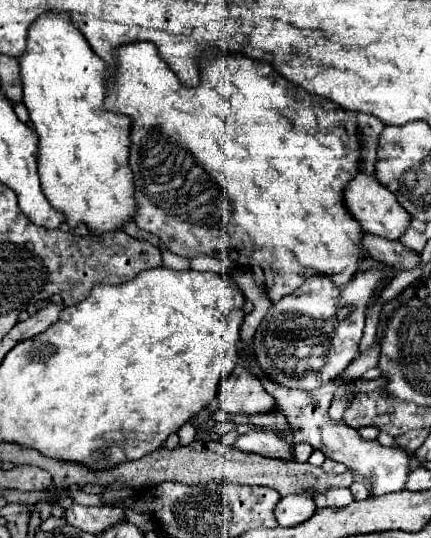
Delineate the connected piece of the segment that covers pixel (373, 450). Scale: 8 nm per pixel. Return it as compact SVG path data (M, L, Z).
M239 346L239 356L249 356L247 360L243 360L249 370L261 380L263 388L273 396L277 408L275 412L283 414L287 424L291 426L293 434L295 434L295 442L307 442L311 444L315 450L321 450L327 458L343 462L349 470L377 482L377 486L373 486L373 496L381 496L381 494L389 494L389 492L399 492L405 488L407 476L409 476L409 454L399 450L399 448L385 448L379 442L371 442L371 440L363 440L359 430L347 426L345 422L335 422L329 418L329 404L333 400L335 390L341 386L341 382L329 382L323 384L321 388L315 388L313 392L305 392L303 388L285 388L281 384L273 384L273 380L265 380L265 376L261 376L261 370L257 368L257 360L251 348L243 348Z

